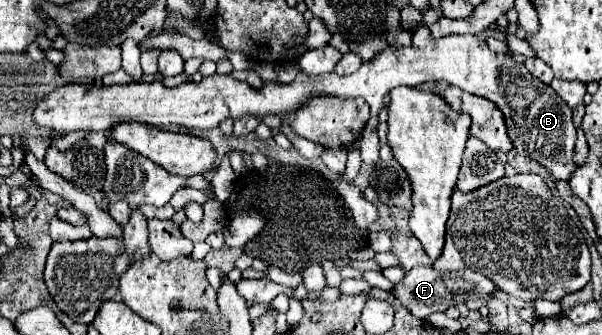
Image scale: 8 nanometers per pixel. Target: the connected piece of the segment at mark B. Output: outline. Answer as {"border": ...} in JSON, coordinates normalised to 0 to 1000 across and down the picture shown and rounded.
{"border":[[[701,66],[688,96],[688,125],[681,137],[645,137],[625,161],[615,185],[605,185],[591,221],[561,227],[558,215],[515,227],[498,215],[482,251],[462,245],[462,203],[452,185],[429,185],[429,227],[435,233],[435,263],[419,263],[412,245],[399,245],[382,221],[342,227],[332,251],[309,245],[292,263],[276,263],[269,245],[249,251],[110,251],[96,257],[90,275],[76,281],[66,310],[53,328],[53,358],[60,376],[76,382],[90,406],[110,406],[126,388],[163,394],[179,388],[193,364],[226,358],[262,382],[306,376],[312,388],[352,388],[365,376],[375,352],[395,358],[402,346],[458,346],[485,340],[512,310],[512,299],[528,287],[558,287],[571,299],[605,293],[618,340],[631,340],[638,322],[638,293],[648,269],[661,257],[694,257],[711,239],[738,239],[761,257],[781,281],[817,299],[841,346],[844,406],[860,460],[897,484],[917,507],[924,537],[947,537],[957,507],[950,484],[957,382],[950,364],[950,328],[940,304],[904,245],[894,245],[877,221],[877,209],[841,161],[817,155],[801,107],[781,101],[748,101],[738,113],[718,113],[711,78]]]}

